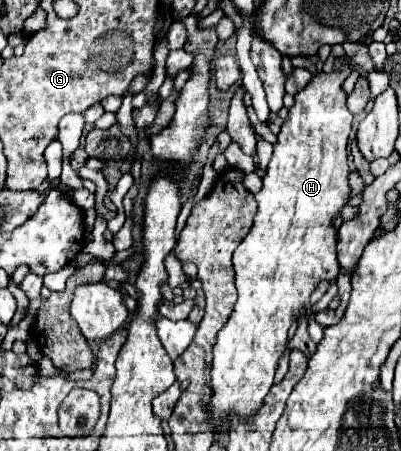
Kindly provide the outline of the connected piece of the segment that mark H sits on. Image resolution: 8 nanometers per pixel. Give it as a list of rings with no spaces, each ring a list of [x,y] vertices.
[[[347,64],[333,74],[317,74],[309,82],[305,90],[295,96],[295,106],[289,110],[289,118],[279,132],[279,142],[275,144],[273,158],[267,166],[267,174],[263,178],[263,188],[255,194],[259,204],[259,212],[255,216],[255,224],[245,240],[233,254],[235,264],[235,284],[239,292],[239,300],[229,322],[217,336],[213,348],[213,364],[211,364],[211,388],[213,398],[209,410],[213,414],[213,428],[221,430],[221,416],[237,414],[241,420],[253,416],[269,388],[273,386],[273,376],[277,370],[277,360],[287,350],[289,344],[289,328],[293,318],[303,312],[305,300],[311,296],[315,286],[321,280],[337,278],[339,260],[335,252],[335,228],[333,218],[339,216],[343,206],[349,202],[351,186],[349,186],[349,166],[347,166],[347,140],[351,132],[353,114],[347,108],[347,94],[341,90],[343,80],[351,74],[351,66]]]

